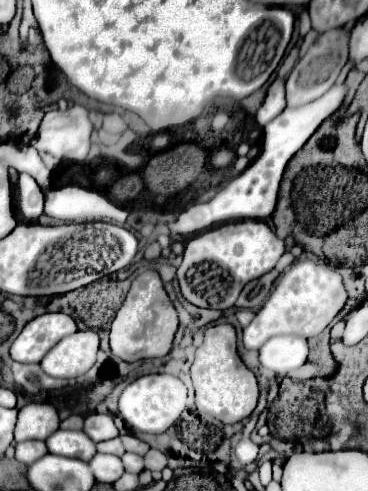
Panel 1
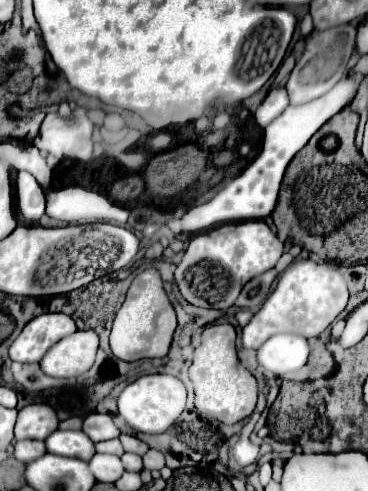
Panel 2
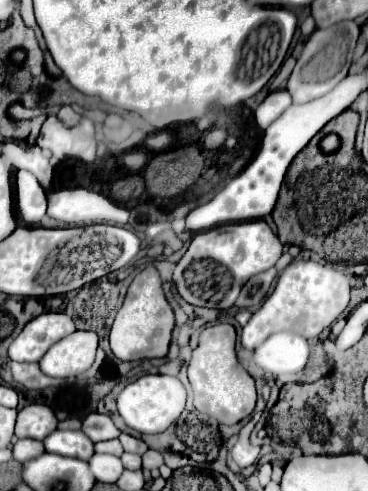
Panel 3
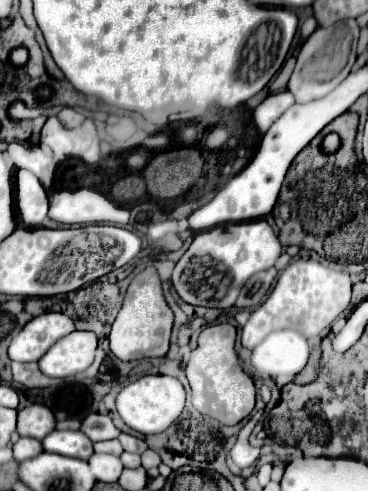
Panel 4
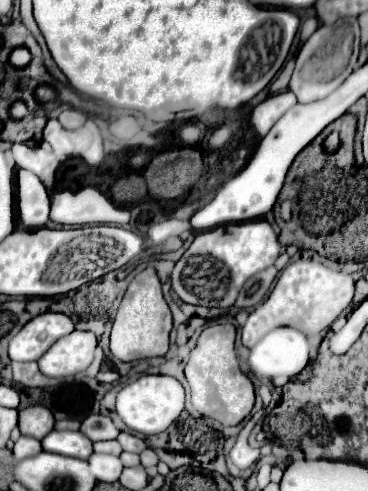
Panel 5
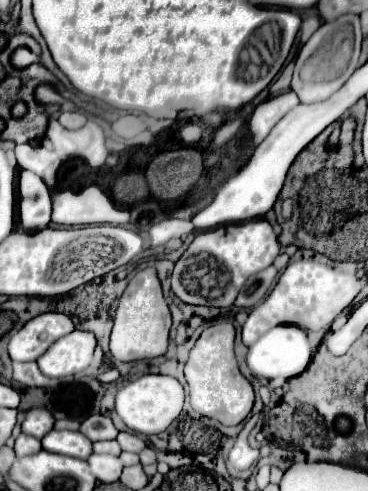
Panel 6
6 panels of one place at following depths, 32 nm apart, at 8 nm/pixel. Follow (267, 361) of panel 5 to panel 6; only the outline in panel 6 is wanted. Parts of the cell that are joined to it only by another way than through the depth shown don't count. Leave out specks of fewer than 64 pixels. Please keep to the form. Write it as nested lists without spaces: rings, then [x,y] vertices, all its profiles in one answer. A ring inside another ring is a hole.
[[[276,326],[268,330],[256,344],[248,348],[246,364],[254,378],[294,378],[306,370],[310,364],[310,340],[308,334],[298,326]]]

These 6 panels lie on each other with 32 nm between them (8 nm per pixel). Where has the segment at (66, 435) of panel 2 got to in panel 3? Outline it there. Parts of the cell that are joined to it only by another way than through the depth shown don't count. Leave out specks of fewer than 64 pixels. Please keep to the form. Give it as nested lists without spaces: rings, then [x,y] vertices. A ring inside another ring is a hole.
[[[54,430],[46,440],[44,448],[52,454],[72,456],[80,460],[88,460],[94,454],[94,444],[84,436],[82,430]]]

